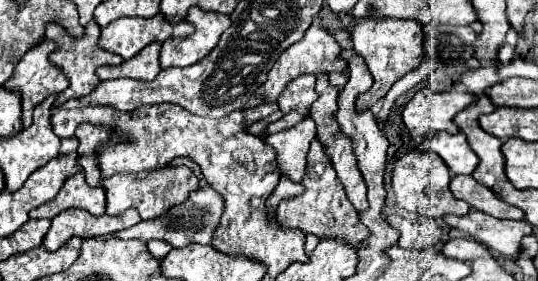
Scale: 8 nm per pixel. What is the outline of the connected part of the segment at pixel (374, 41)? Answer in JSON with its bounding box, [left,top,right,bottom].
[349,18,423,112]

